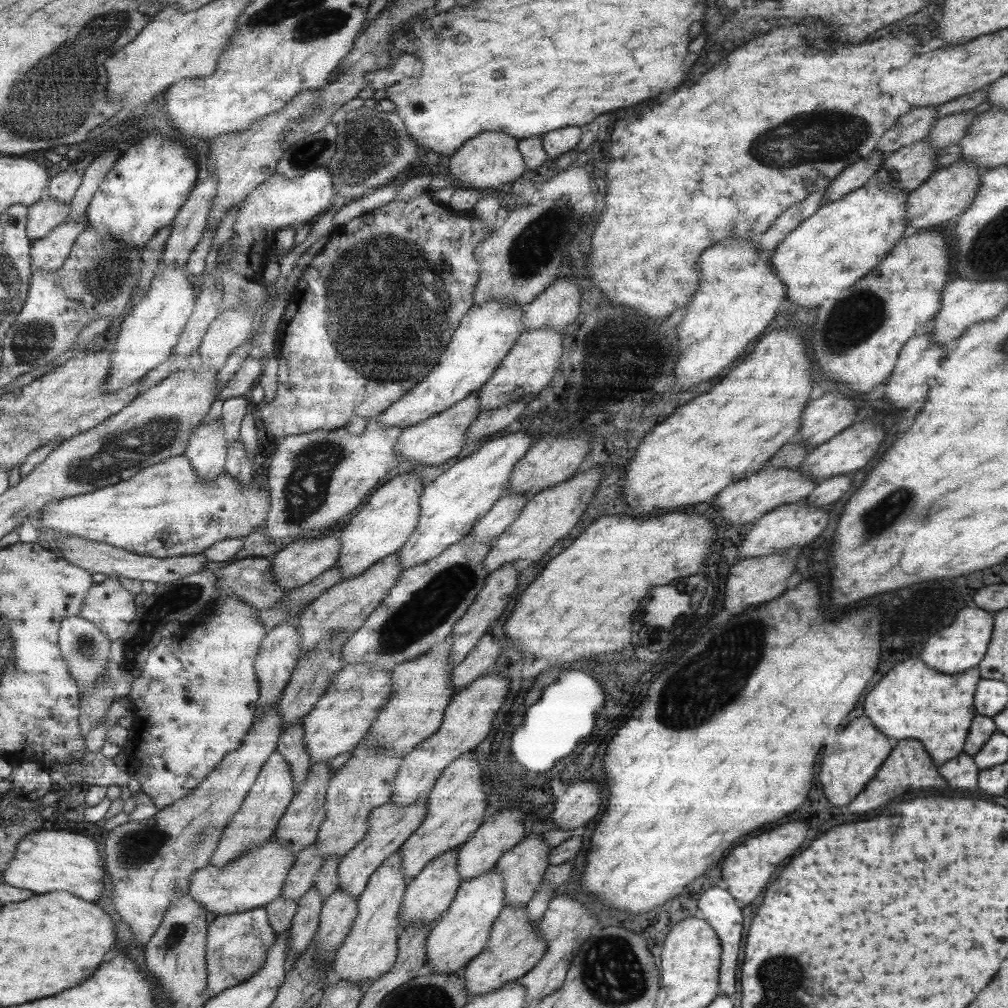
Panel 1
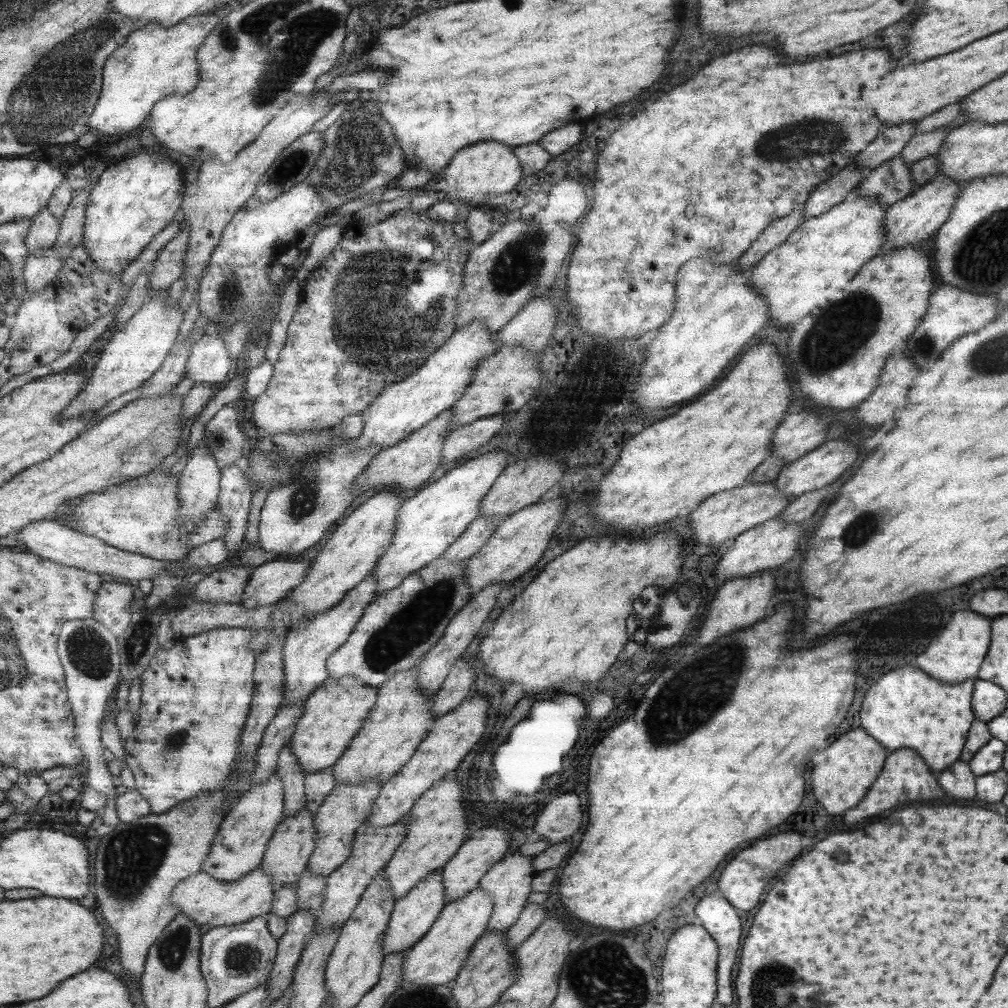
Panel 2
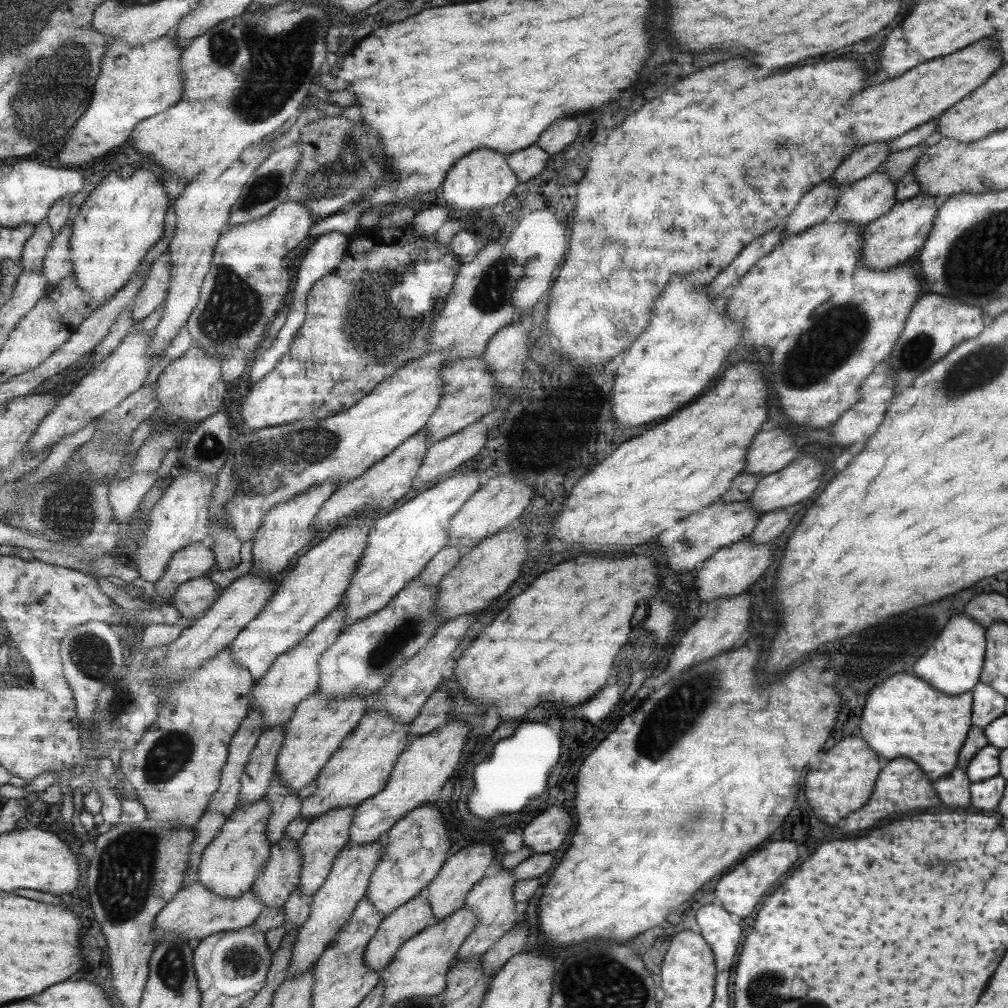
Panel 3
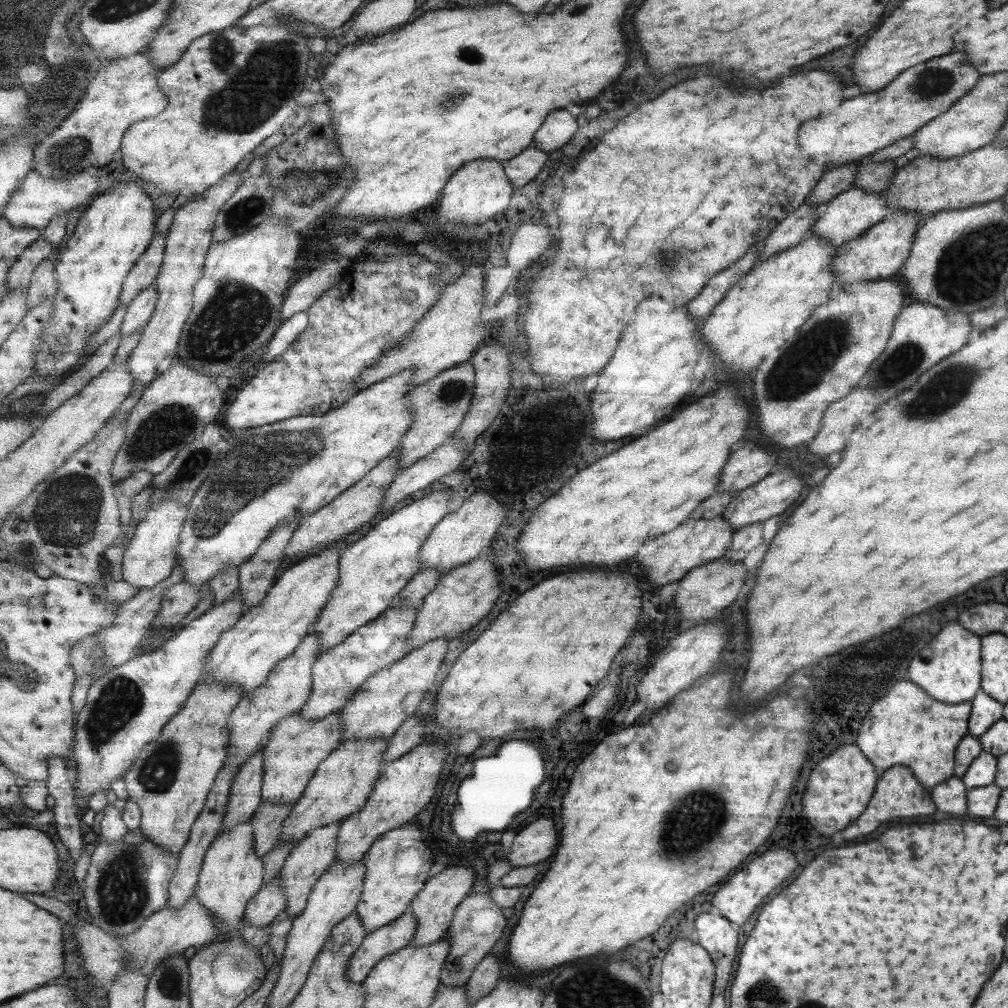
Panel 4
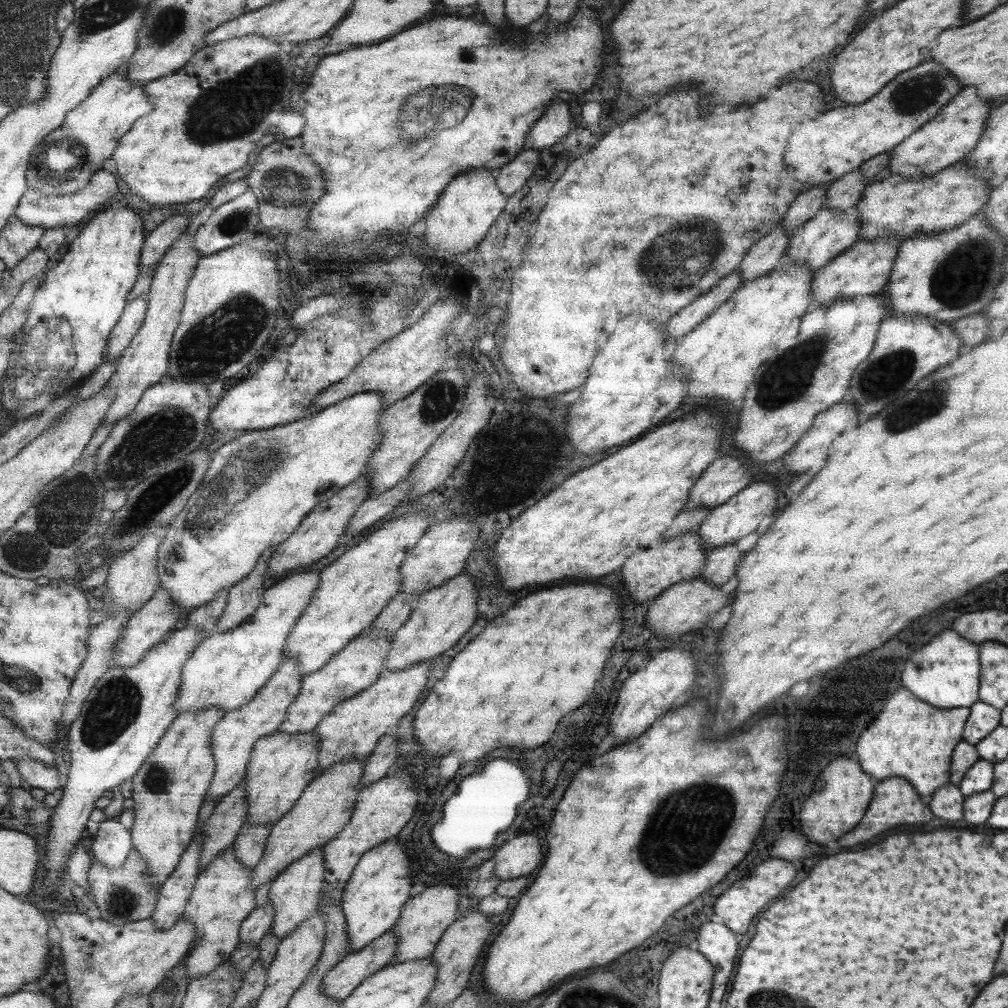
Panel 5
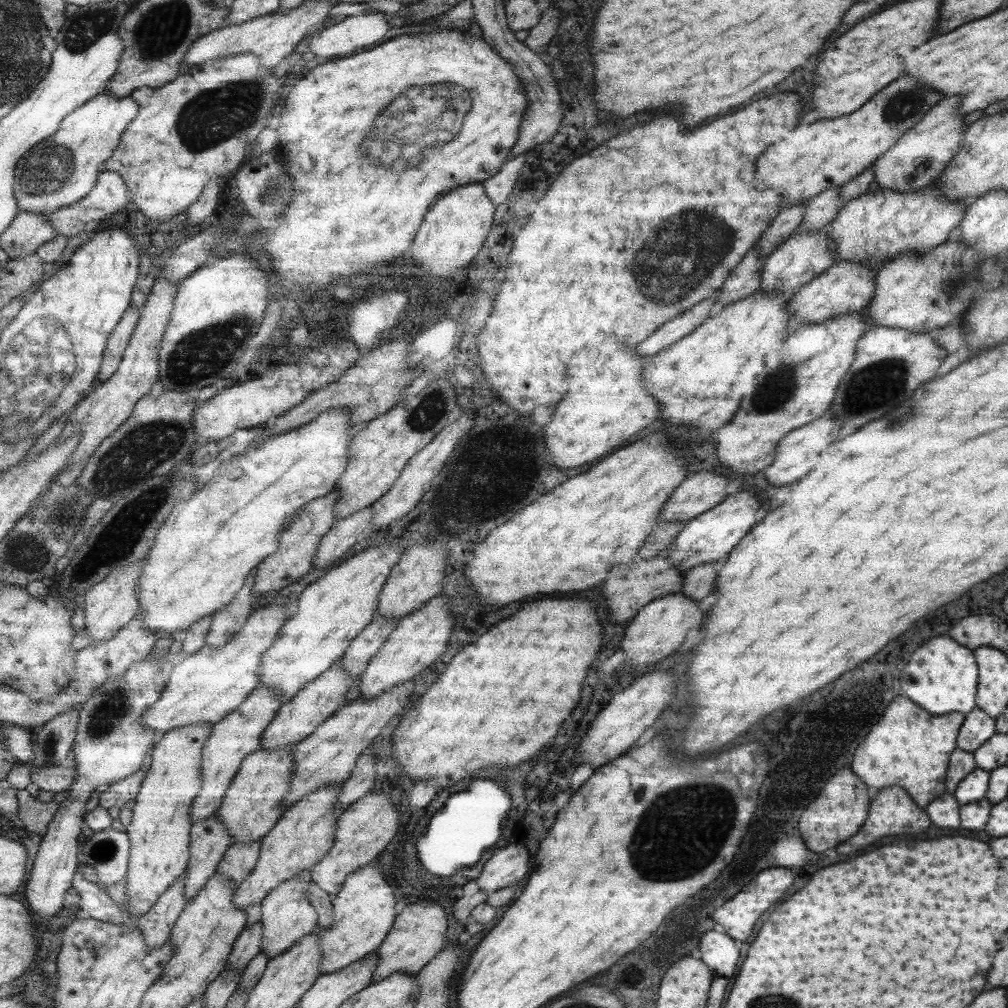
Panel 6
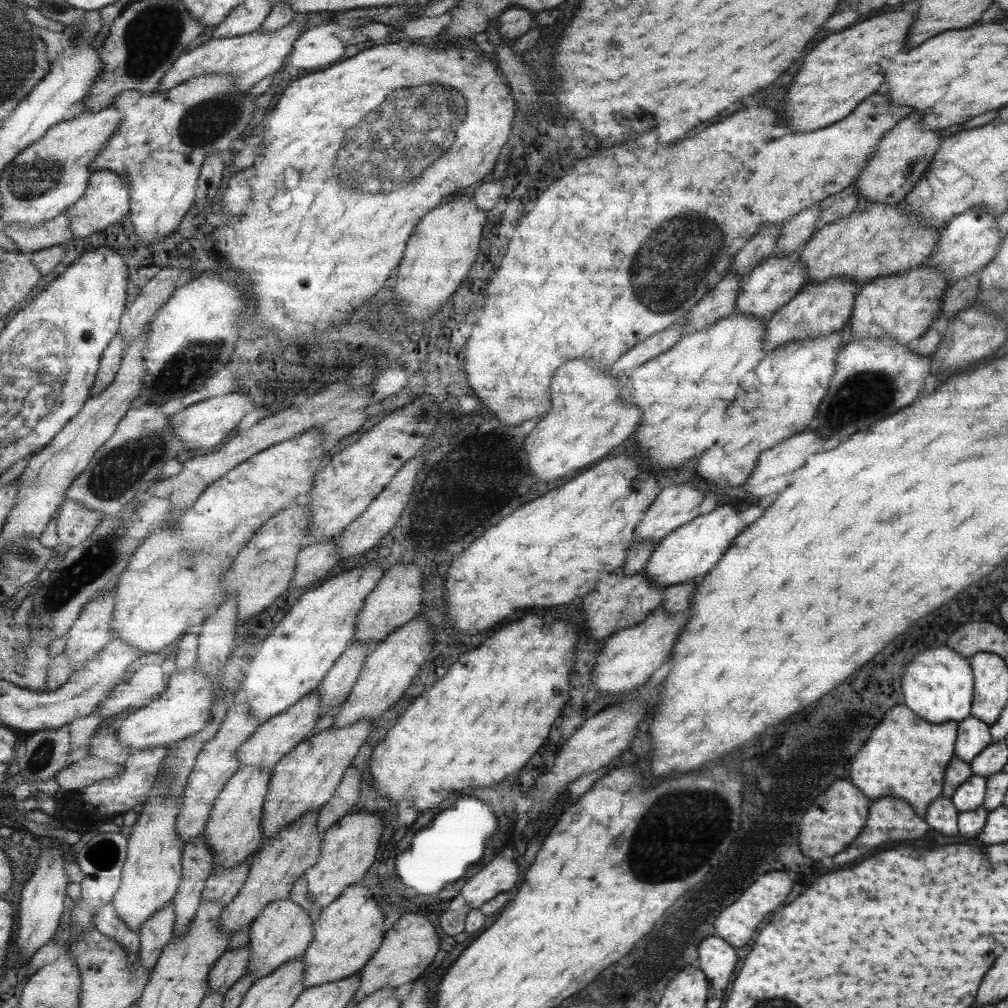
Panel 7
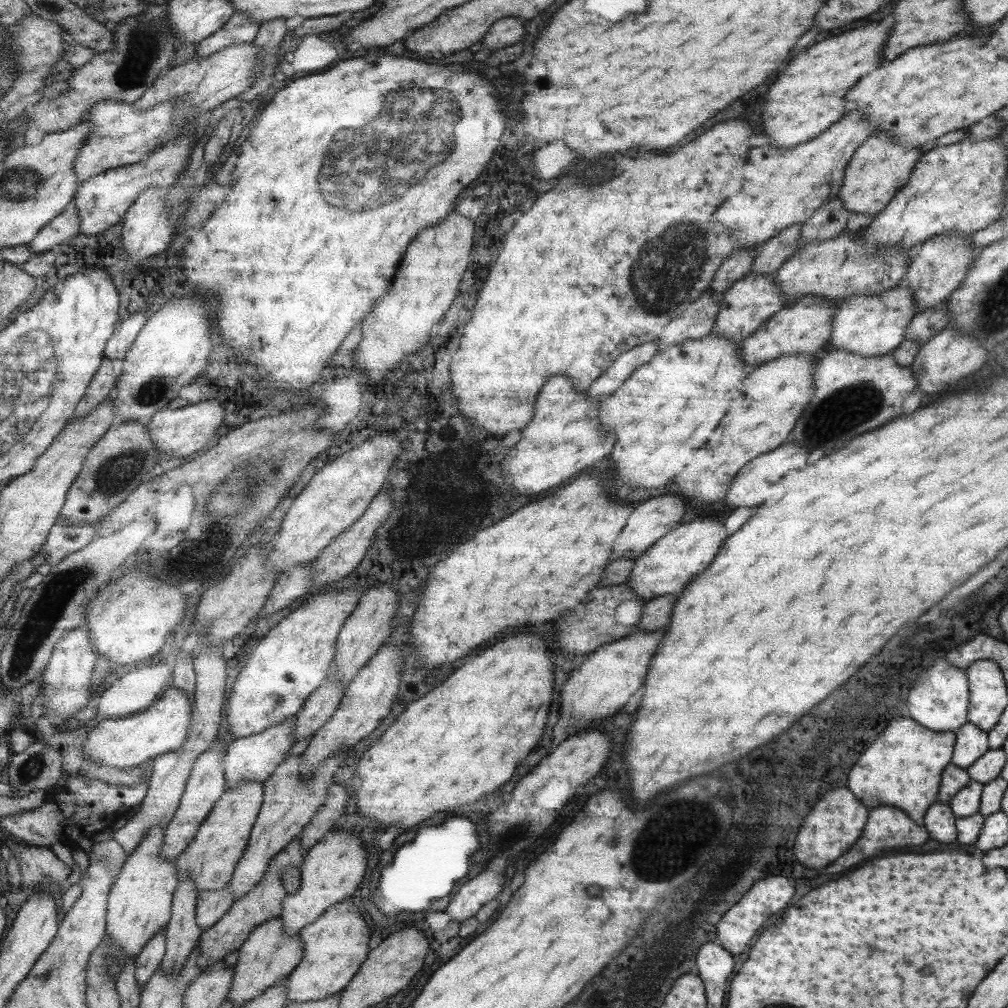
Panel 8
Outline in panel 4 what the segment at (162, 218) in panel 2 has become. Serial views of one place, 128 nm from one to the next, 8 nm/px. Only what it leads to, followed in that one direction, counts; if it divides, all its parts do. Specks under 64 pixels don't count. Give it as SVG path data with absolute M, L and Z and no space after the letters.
M120 182L91 200L57 265L60 289L53 298L56 314L44 332L45 353L37 354L37 376L60 376L81 359L89 337L115 312L124 282L153 236L155 212L149 196L133 182Z

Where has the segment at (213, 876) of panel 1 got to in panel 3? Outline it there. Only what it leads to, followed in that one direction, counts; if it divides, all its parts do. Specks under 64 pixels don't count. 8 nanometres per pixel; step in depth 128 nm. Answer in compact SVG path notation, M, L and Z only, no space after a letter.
M197 880L179 889L157 914L156 922L154 922L154 946L167 935L177 935L187 940L190 938L201 940L210 934L251 926L263 907L262 900L252 893L251 888L238 897L226 899L216 895Z

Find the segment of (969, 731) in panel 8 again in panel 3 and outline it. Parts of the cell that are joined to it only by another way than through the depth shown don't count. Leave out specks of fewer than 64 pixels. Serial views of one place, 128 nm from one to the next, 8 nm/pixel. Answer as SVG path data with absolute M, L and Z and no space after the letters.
M981 680L974 686L973 709L971 720L973 726L984 728L995 718L1004 715L1005 700L1001 694L997 694L989 685L983 684Z

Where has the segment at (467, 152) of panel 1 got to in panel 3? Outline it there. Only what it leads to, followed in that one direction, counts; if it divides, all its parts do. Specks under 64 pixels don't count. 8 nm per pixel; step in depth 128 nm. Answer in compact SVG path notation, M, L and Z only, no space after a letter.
M478 148L455 161L455 164L446 173L441 192L445 201L445 208L450 213L456 214L462 210L492 208L498 202L503 202L517 184L518 178L507 164L506 155L499 151Z

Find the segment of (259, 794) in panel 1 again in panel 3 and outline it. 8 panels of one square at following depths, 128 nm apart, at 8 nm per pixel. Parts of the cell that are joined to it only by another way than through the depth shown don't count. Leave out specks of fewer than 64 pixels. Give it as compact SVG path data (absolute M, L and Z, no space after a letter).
M266 794L257 802L234 808L200 856L196 875L204 887L226 899L238 897L250 888L257 871L269 856L270 844L267 842L266 828L270 812L271 805Z

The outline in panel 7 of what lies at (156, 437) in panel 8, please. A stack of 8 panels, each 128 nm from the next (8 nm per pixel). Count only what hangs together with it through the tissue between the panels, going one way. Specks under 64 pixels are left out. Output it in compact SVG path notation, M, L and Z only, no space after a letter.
M227 394L219 398L207 398L203 401L186 406L183 410L169 414L170 416L170 433L175 435L184 444L193 442L194 448L210 448L229 436L241 418L245 417L248 412L255 410L255 405L251 397L243 394Z

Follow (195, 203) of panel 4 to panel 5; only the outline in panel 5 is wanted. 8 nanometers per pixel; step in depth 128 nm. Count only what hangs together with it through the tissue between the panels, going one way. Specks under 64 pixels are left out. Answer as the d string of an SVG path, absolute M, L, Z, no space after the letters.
M183 230L165 250L161 260L155 266L149 290L145 295L148 300L148 308L143 324L131 339L129 348L126 348L119 361L117 372L107 384L108 389L118 390L118 396L103 420L105 423L115 425L118 420L125 418L138 404L139 397L145 390L159 382L161 376L167 374L170 345L176 328L180 324L180 313L185 305L186 288L190 278L194 276L194 269L198 261L201 259L200 254L193 246L193 241L192 236L188 236Z

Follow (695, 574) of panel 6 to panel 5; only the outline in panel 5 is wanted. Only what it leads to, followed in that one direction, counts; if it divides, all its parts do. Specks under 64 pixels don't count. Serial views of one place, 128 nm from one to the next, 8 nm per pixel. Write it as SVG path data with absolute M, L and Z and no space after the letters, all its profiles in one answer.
M727 543L717 548L712 548L705 559L705 567L699 575L711 586L721 586L735 573L735 567L741 561L742 552L737 549L737 544Z

